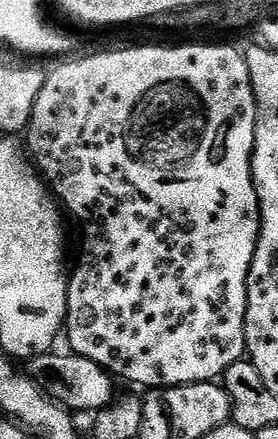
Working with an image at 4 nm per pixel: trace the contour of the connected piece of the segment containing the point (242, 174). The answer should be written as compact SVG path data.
M142 45L139 49L118 49L115 53L94 53L91 57L82 57L79 61L63 60L59 69L49 70L44 87L34 104L30 116L30 123L25 130L25 144L28 146L29 156L39 174L44 178L49 190L64 206L65 212L70 213L82 224L82 229L88 236L94 237L90 241L90 250L86 253L86 269L82 265L73 266L69 274L69 295L67 310L66 336L70 341L69 348L84 358L92 359L97 365L117 378L128 379L146 389L166 388L168 386L187 385L190 382L217 382L225 374L232 363L236 363L246 353L246 288L248 287L248 271L252 267L252 259L256 255L258 236L262 230L262 212L258 210L258 196L252 179L252 155L254 154L254 136L256 135L256 99L250 82L250 72L245 56L237 53L230 45L178 45L175 49L165 49L162 45Z

